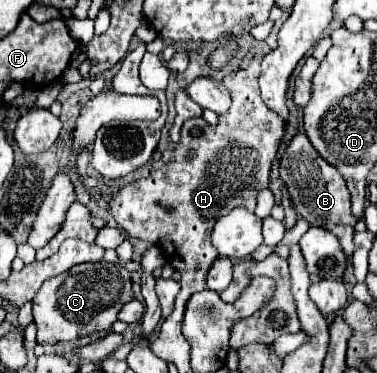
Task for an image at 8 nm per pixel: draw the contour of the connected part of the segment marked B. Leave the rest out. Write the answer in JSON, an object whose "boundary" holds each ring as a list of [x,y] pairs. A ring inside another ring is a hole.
{"boundary":[[[299,133],[293,137],[289,143],[287,151],[281,155],[281,165],[279,165],[281,179],[287,185],[287,191],[293,199],[293,205],[297,213],[307,219],[311,225],[323,227],[327,231],[333,231],[333,235],[339,237],[343,251],[347,253],[347,261],[353,253],[353,227],[355,227],[355,217],[351,213],[351,199],[349,191],[345,185],[345,179],[331,167],[311,145],[305,133]]]}

